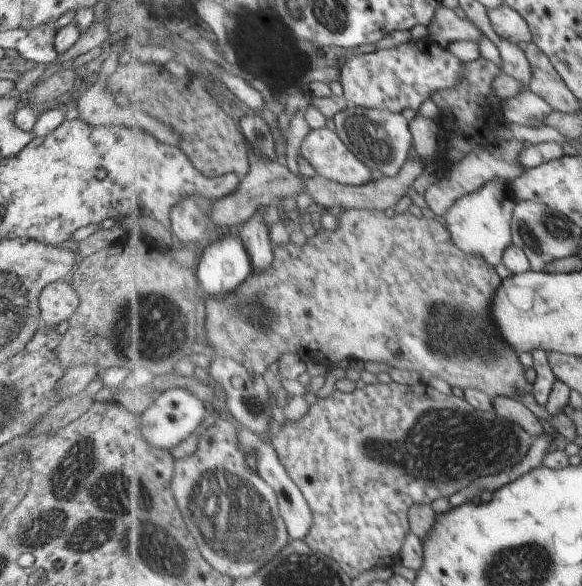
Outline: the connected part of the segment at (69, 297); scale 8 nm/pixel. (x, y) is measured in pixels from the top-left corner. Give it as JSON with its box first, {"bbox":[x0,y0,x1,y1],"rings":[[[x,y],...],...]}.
{"bbox":[38,281,79,328],"rings":[[[57,281],[42,290],[38,303],[42,326],[57,328],[77,310],[79,296],[70,282]]]}

